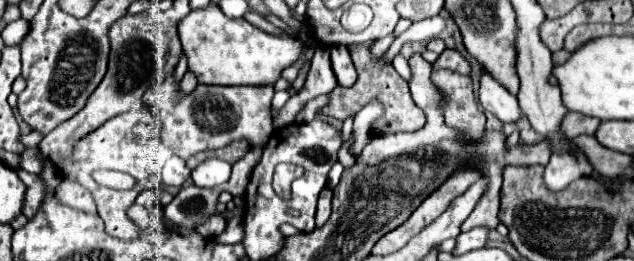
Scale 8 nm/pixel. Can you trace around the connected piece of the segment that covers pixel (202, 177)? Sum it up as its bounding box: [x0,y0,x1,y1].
[191,160,231,188]

